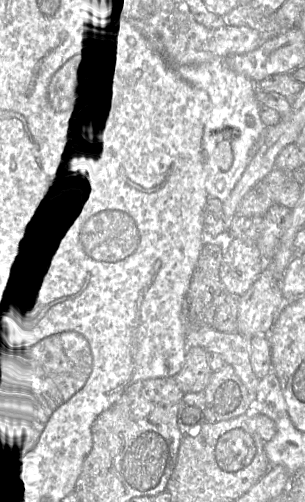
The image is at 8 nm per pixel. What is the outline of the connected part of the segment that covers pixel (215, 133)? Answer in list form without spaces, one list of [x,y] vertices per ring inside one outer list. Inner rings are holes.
[[[215,58],[198,66],[176,66],[175,70],[182,79],[192,86],[204,90],[209,96],[211,110],[202,137],[206,172],[205,188],[208,197],[217,198],[223,203],[242,178],[252,158],[254,148],[266,131],[260,117],[263,107],[255,97],[256,82],[232,70],[225,58]],[[224,139],[229,140],[233,153],[232,166],[226,172],[219,169],[215,158],[217,144]]]

